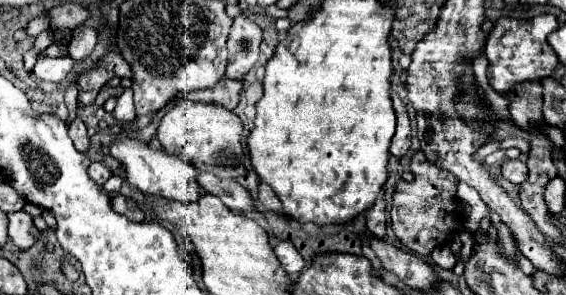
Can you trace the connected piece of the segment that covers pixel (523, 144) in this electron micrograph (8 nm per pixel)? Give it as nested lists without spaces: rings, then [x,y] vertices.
[[[518,136],[509,137],[501,142],[501,148],[507,149],[510,147],[516,147],[522,153],[528,153],[530,149],[528,141]]]

